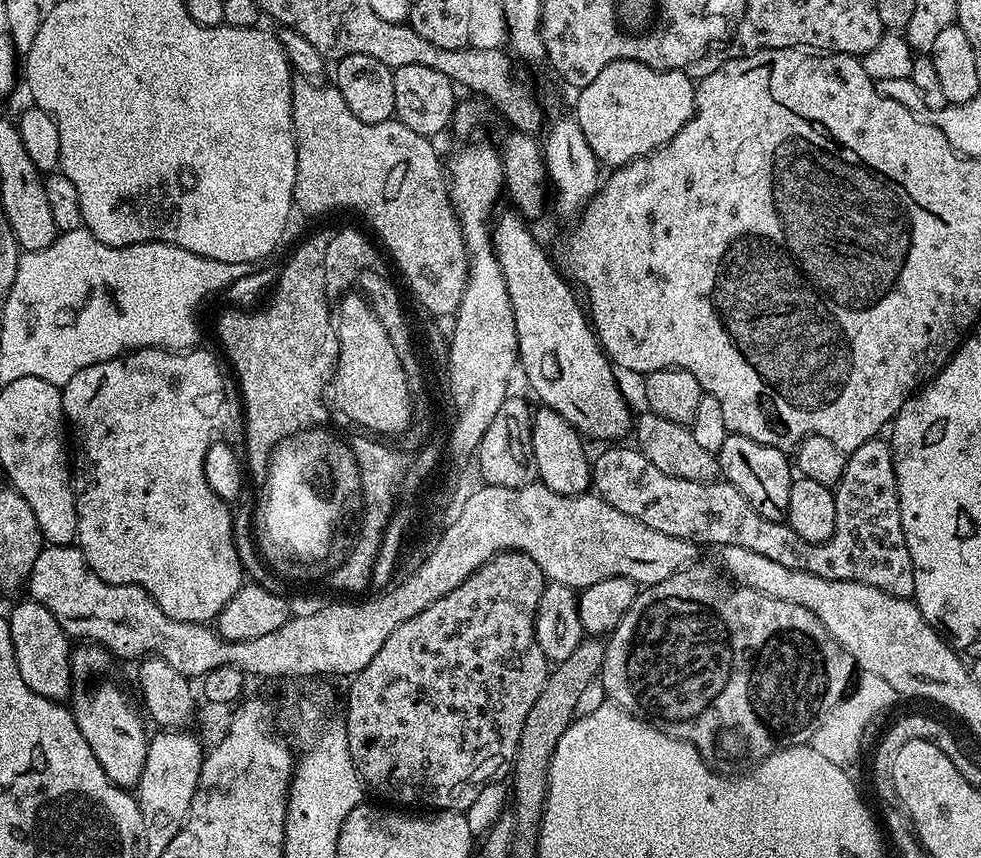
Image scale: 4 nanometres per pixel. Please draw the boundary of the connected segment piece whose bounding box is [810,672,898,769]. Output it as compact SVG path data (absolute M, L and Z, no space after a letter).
M869 672L863 673L855 681L854 687L845 695L844 699L824 713L820 725L814 730L810 747L818 750L818 754L822 754L822 758L834 762L834 766L847 769L848 764L854 763L860 756L860 747L864 744L864 727L883 708L890 707L895 700L898 700L898 693L890 686L890 682L886 682Z

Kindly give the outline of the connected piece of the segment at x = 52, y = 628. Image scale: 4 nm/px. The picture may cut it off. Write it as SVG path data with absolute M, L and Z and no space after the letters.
M24 598L21 604L16 604L12 612L7 613L8 625L10 626L11 644L14 646L14 658L18 662L18 674L22 674L22 682L30 686L36 694L42 694L42 698L50 698L57 702L64 702L72 695L72 662L70 659L70 637L64 633L58 618L46 610L36 600Z

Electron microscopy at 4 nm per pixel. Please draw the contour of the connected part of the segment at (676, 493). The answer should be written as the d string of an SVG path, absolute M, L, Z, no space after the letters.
M877 438L862 442L858 450L847 457L844 465L844 476L835 485L836 493L836 529L826 542L815 544L806 542L794 534L787 522L762 518L746 498L733 484L727 482L690 482L686 478L674 478L670 474L662 474L646 454L642 454L635 446L608 446L600 457L591 461L592 488L595 495L601 496L614 510L622 510L622 514L630 514L630 518L638 518L650 530L662 530L662 534L670 534L674 538L691 540L697 546L717 544L723 546L742 546L745 550L754 550L754 554L763 554L782 566L790 566L790 570L806 570L810 574L818 574L818 578L831 580L853 580L866 586L874 586L886 594L912 596L914 590L914 570L910 550L906 546L906 534L902 530L902 514L900 499L896 485L896 471L892 461L892 446L887 439Z

